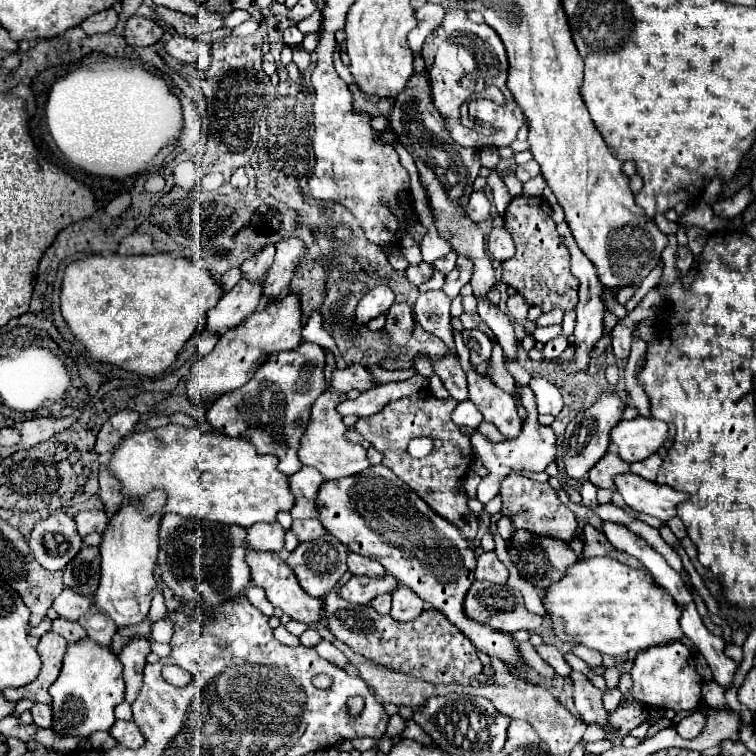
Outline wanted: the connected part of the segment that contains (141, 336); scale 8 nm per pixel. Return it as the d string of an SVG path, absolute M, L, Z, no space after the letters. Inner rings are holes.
M172 254L88 256L66 266L62 276L60 312L74 338L88 350L92 360L140 376L160 376L176 360L184 342L204 326L206 312L218 304L220 296L222 288L214 282L210 272L186 258L174 258Z

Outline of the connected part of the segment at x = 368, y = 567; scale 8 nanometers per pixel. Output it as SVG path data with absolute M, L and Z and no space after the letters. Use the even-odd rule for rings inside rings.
M348 552L348 570L354 576L372 576L372 578L386 574L386 570L380 566L380 562L364 558L356 552Z

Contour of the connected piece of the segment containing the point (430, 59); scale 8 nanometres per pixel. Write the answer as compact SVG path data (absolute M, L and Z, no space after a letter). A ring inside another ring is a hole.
M452 8L446 10L446 16L442 24L426 38L424 48L422 48L426 66L428 66L428 80L432 86L432 104L438 110L438 114L444 118L446 130L450 132L452 140L464 148L502 148L510 146L516 140L518 128L524 124L524 112L520 106L514 102L508 86L506 86L506 76L508 76L508 58L506 50L502 46L502 40L498 34L488 26L488 24L474 24L470 22L466 10ZM486 86L496 86L502 90L506 100L510 102L510 138L502 136L482 136L470 128L464 128L460 122L460 106L468 100L472 100L476 94L480 94Z

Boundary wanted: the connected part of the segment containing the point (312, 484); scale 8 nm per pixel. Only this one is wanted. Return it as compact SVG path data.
M304 466L300 472L290 476L290 492L294 496L294 508L290 510L292 518L314 518L316 516L316 490L324 482L322 474L312 468Z

